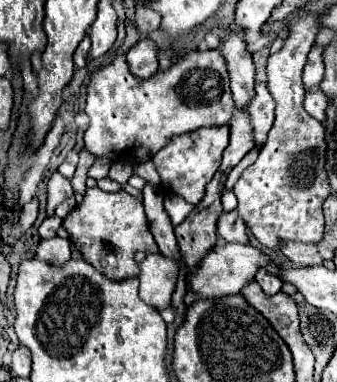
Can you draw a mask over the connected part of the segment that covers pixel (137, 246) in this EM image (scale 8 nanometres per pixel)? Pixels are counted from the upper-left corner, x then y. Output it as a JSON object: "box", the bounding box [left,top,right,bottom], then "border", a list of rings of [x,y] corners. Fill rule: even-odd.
{"box":[64,187,158,279],"border":[[[98,187],[86,191],[84,201],[76,205],[76,209],[64,219],[64,229],[68,231],[70,239],[82,251],[82,257],[98,267],[110,279],[126,279],[130,275],[138,275],[140,269],[134,261],[136,251],[158,251],[158,245],[150,233],[142,199],[118,191],[106,193]]]}

